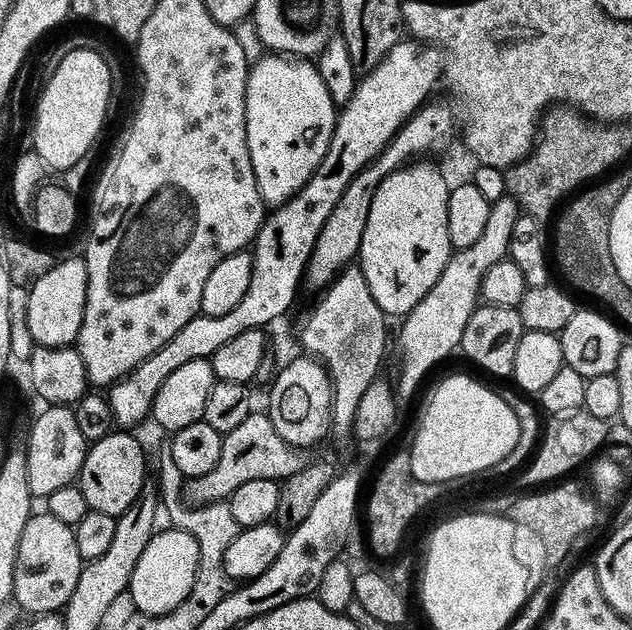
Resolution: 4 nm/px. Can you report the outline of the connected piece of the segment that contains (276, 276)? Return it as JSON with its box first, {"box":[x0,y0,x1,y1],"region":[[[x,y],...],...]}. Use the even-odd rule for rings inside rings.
{"box":[105,38,445,429],"region":[[[403,38],[393,46],[393,50],[389,50],[389,54],[385,54],[385,58],[372,72],[366,73],[356,83],[353,94],[347,99],[346,104],[338,109],[335,117],[335,129],[331,135],[329,146],[325,150],[325,158],[321,158],[317,170],[311,175],[309,182],[305,182],[303,189],[296,196],[292,196],[286,204],[280,204],[274,210],[266,213],[264,222],[259,227],[258,234],[255,235],[249,290],[245,290],[245,298],[241,298],[241,302],[237,302],[237,306],[233,310],[229,310],[229,314],[194,316],[192,320],[185,322],[185,326],[181,326],[181,330],[177,330],[177,334],[173,334],[173,338],[169,338],[169,342],[165,342],[165,346],[161,346],[161,350],[149,354],[149,358],[145,358],[145,362],[138,364],[128,376],[122,376],[120,380],[116,380],[106,389],[105,397],[111,408],[112,421],[120,429],[134,429],[134,424],[139,424],[143,419],[151,416],[151,407],[157,398],[157,390],[161,390],[161,382],[165,382],[165,378],[169,378],[169,374],[173,374],[173,370],[177,370],[177,366],[185,366],[185,362],[190,360],[210,358],[217,350],[221,350],[221,346],[225,346],[225,342],[237,338],[237,334],[245,334],[245,330],[254,328],[266,329],[266,324],[281,319],[294,306],[295,295],[299,292],[299,284],[301,288],[301,281],[304,279],[311,251],[317,242],[317,234],[321,230],[321,226],[325,226],[325,218],[329,218],[329,213],[333,211],[337,198],[341,198],[341,194],[345,194],[345,186],[349,186],[351,179],[362,168],[372,164],[383,153],[387,143],[401,131],[404,122],[428,103],[430,96],[427,95],[434,90],[435,83],[443,80],[444,63],[445,53],[442,48],[436,48],[433,44],[424,44],[422,40]]]}

